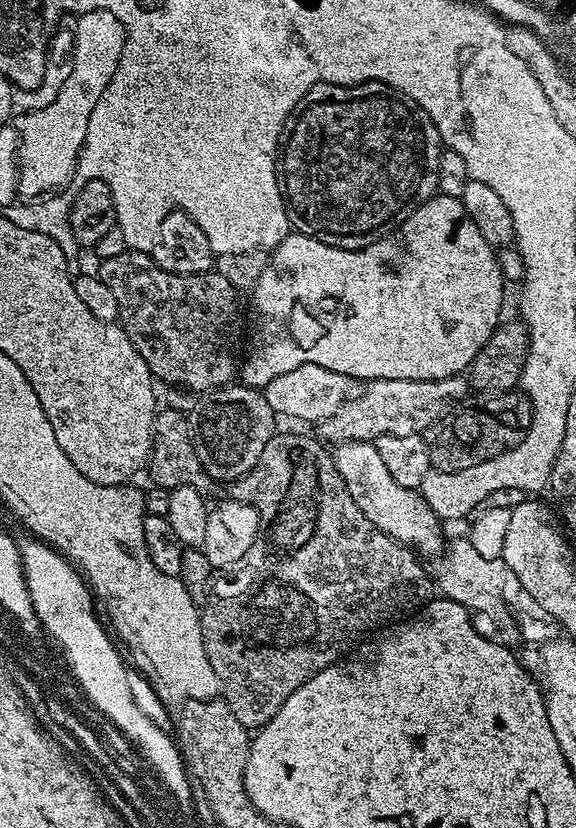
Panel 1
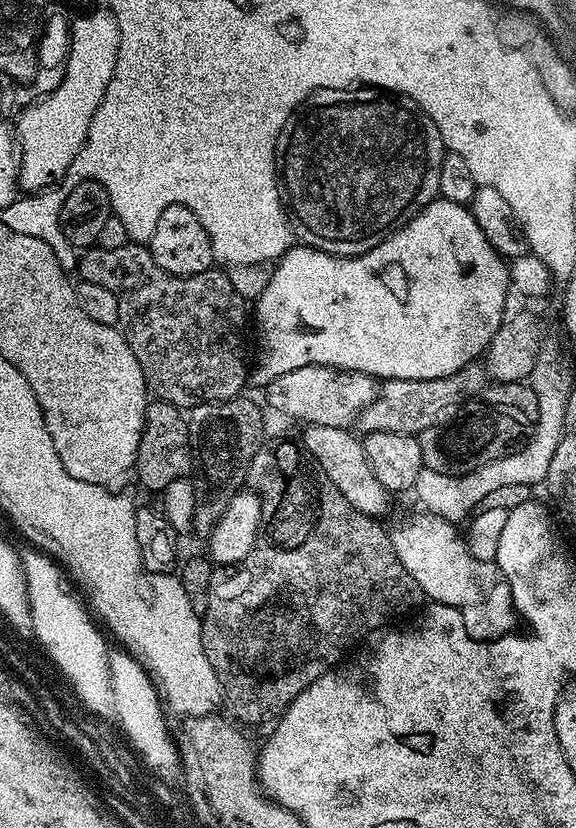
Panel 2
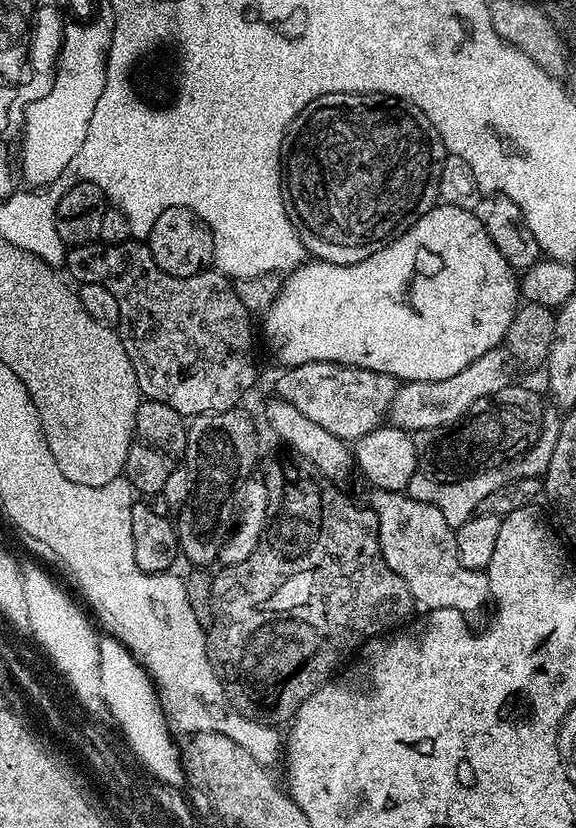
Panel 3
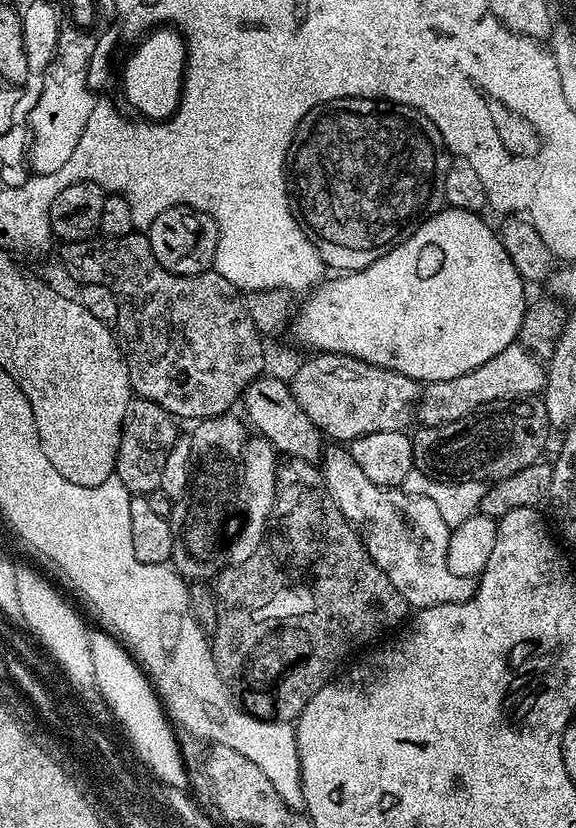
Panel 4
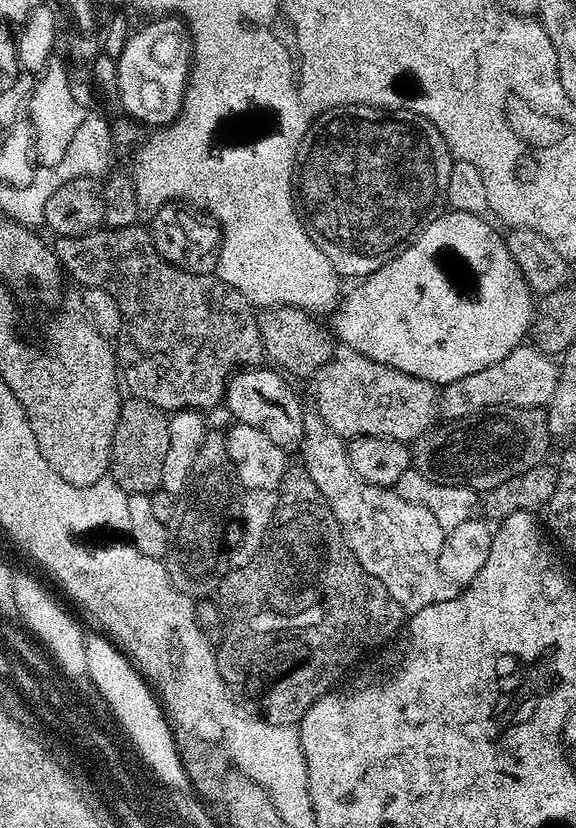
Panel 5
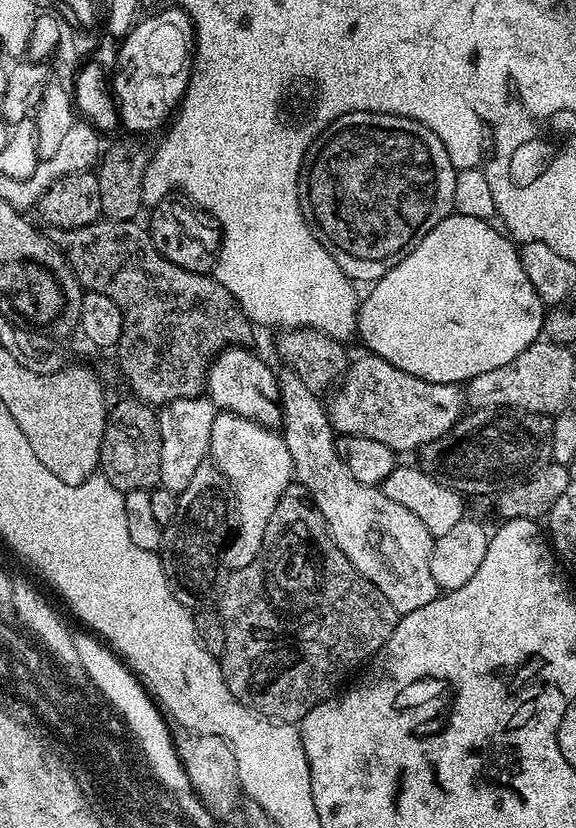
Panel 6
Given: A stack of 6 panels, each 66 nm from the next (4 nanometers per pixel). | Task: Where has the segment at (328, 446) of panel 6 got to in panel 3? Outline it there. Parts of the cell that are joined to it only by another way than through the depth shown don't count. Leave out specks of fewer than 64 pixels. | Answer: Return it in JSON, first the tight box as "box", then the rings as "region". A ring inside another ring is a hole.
{"box":[371,490,489,614],"region":[[[379,490],[371,493],[371,507],[378,518],[378,535],[380,535],[380,553],[384,555],[384,561],[406,582],[413,601],[420,604],[424,610],[445,608],[446,610],[458,610],[461,614],[473,614],[484,603],[489,603],[488,573],[479,568],[467,568],[462,566],[456,549],[456,534],[448,525],[446,518],[442,518],[442,510],[438,510],[432,504],[418,502],[414,497],[404,492],[382,492]]]}

